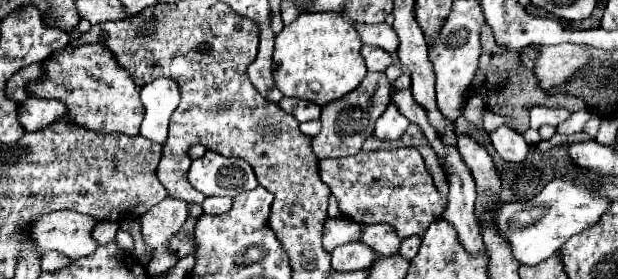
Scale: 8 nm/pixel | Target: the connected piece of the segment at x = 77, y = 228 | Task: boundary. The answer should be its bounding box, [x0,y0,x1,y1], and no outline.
[31,211,97,261]

